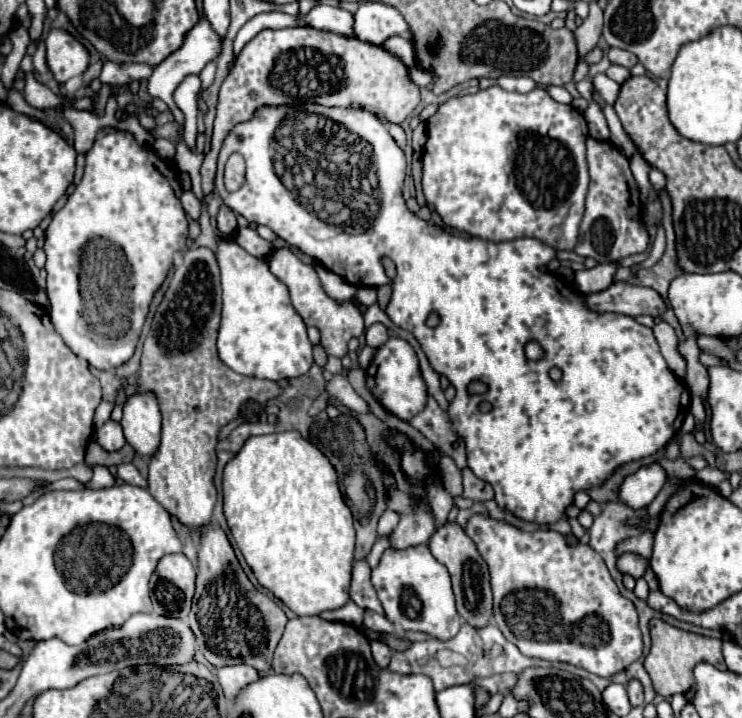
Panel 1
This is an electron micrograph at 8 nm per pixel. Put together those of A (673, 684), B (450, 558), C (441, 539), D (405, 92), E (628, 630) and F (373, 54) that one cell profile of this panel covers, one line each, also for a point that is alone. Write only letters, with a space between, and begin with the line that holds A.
A
B C
D F
E

